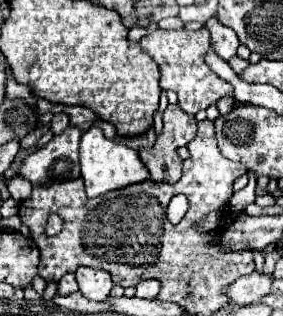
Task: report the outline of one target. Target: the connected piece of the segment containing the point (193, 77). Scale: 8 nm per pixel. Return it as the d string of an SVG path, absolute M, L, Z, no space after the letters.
M200 28L196 32L190 30L154 30L140 40L140 48L150 54L150 58L160 66L162 72L162 88L174 90L178 94L178 104L188 112L196 114L198 110L206 110L216 104L222 96L232 94L232 86L218 78L204 62L204 52L210 42L210 32Z

